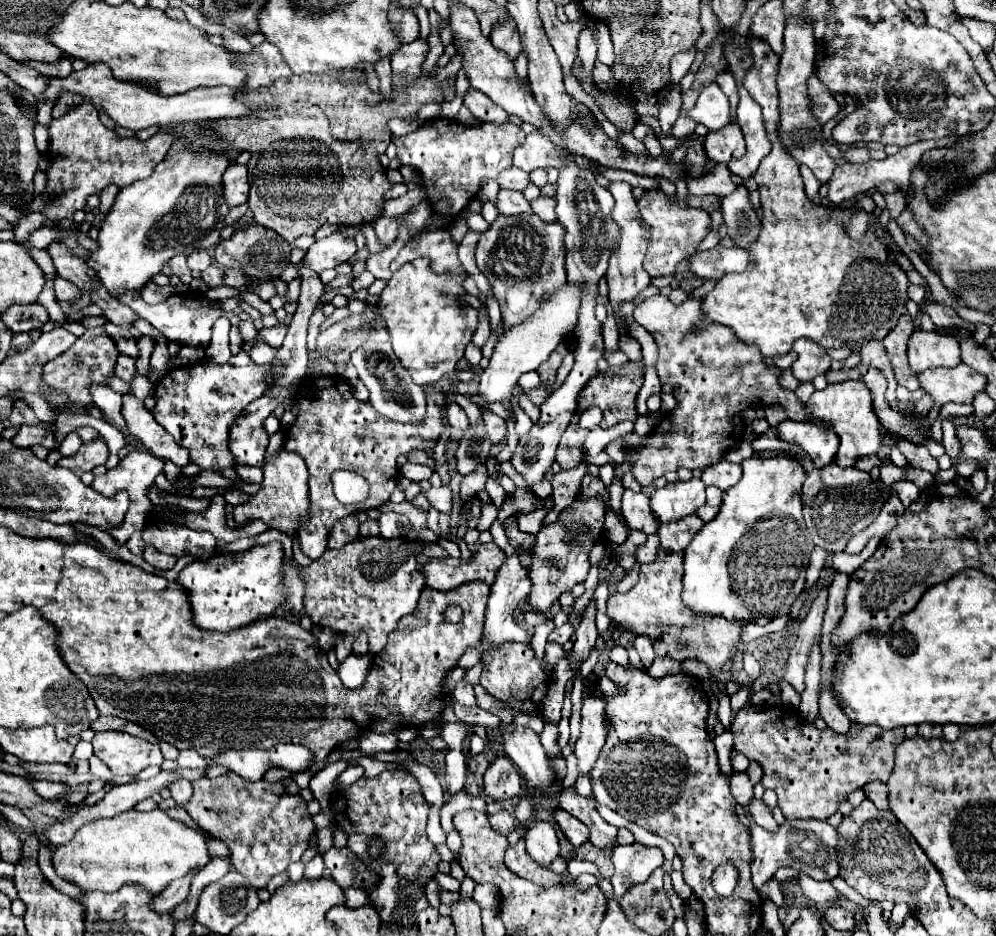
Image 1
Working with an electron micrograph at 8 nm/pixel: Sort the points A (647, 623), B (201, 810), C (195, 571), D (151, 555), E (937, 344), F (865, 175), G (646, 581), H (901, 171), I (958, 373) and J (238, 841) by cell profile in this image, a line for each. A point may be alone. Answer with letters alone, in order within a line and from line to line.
A G
B J
C
D
E
F H
I

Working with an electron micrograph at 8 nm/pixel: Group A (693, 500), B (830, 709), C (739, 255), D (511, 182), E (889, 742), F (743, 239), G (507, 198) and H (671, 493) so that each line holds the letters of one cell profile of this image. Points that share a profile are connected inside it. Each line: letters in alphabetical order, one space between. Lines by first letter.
A H
B
C
D
E
F
G

